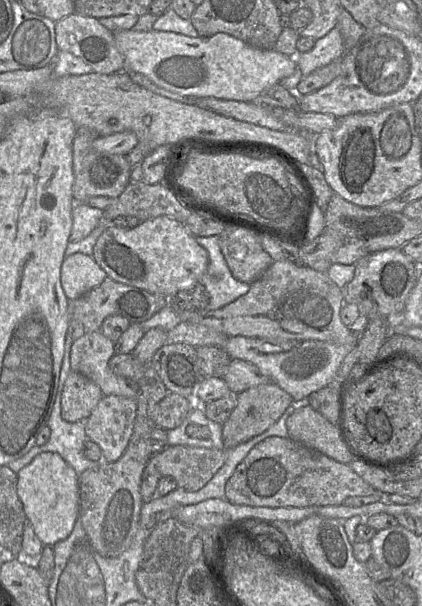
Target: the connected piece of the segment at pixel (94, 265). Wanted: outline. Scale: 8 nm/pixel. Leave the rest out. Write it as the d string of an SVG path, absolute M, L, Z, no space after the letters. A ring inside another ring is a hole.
M77 252L62 262L61 285L69 300L75 300L99 286L106 277L106 272L92 256Z

